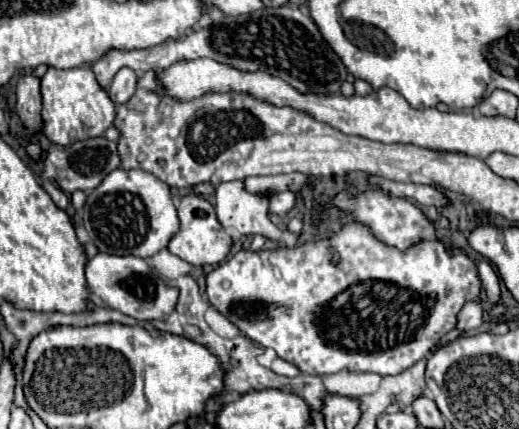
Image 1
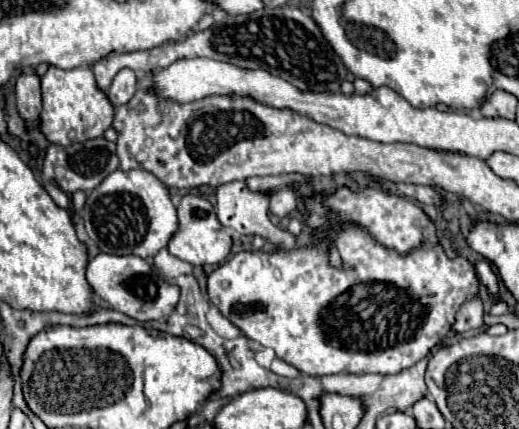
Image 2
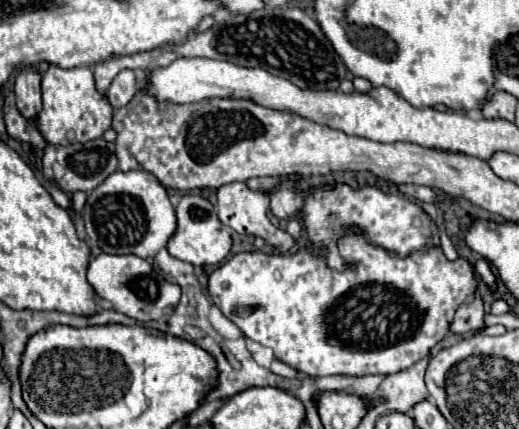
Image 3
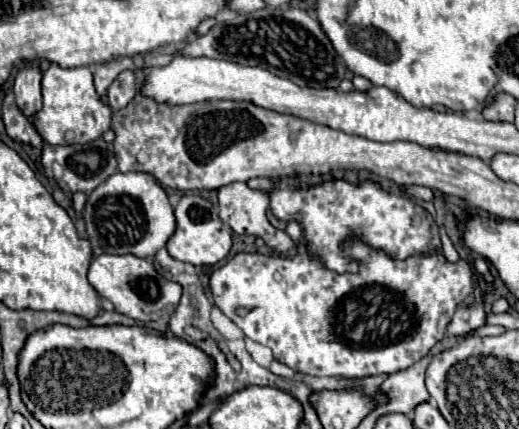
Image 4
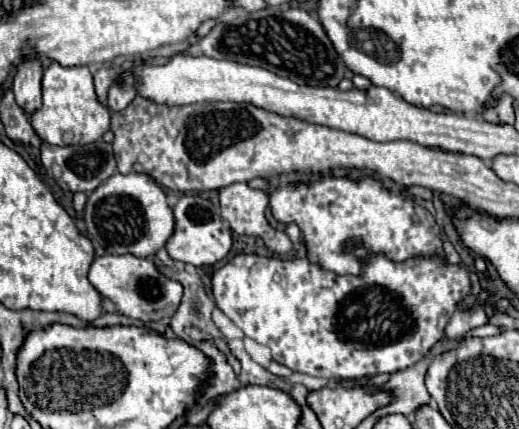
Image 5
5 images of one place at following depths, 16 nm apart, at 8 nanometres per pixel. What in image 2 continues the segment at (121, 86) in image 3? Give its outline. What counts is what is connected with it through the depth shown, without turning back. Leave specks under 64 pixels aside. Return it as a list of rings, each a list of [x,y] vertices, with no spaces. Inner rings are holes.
[[[122,68],[114,76],[114,80],[108,88],[108,98],[112,100],[114,106],[122,106],[134,96],[134,92],[136,92],[136,74],[130,68]]]

